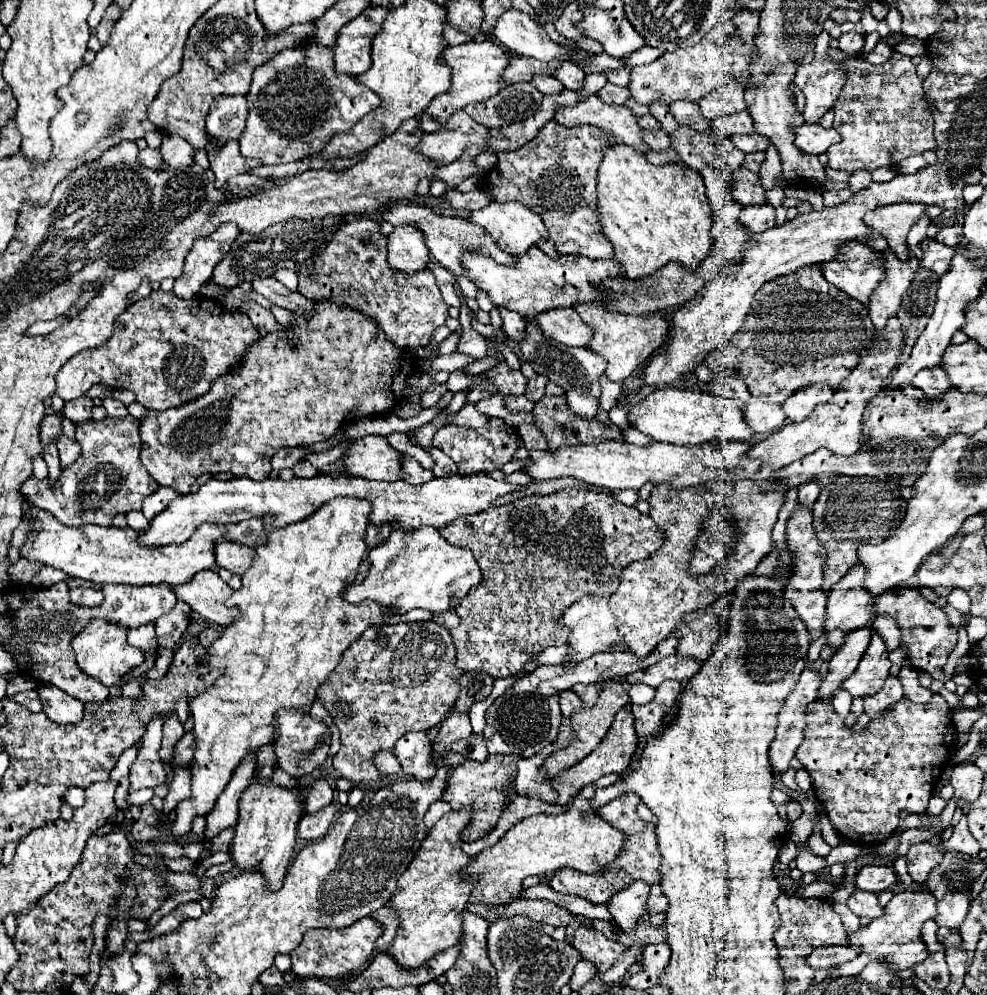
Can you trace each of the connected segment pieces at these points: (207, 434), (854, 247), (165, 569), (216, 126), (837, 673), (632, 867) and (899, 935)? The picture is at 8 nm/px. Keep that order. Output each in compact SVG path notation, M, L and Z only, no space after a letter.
M330 299L314 301L310 313L292 313L292 321L284 327L290 335L260 335L260 339L246 349L244 361L236 369L220 375L206 395L166 411L146 411L140 421L140 461L158 485L174 487L186 495L202 473L218 471L262 481L270 475L270 459L280 447L304 447L328 441L336 429L352 421L352 417L360 419L394 411L404 399L408 377L418 371L416 355L404 349L400 351L390 343L372 317L358 309L336 305Z
M854 239L846 241L832 261L822 261L820 269L828 283L864 305L868 305L870 293L882 279L882 267L874 249Z
M24 505L22 509L24 519L28 523L28 537L20 549L20 555L30 561L38 561L56 569L62 569L70 577L78 577L84 581L96 583L118 583L118 585L180 585L190 581L194 573L204 569L216 569L214 561L214 543L218 537L238 541L242 545L262 545L268 541L268 533L260 519L242 521L236 525L214 525L204 523L200 525L192 537L180 545L162 545L150 547L140 545L138 537L140 531L130 527L116 529L116 527L100 527L100 525L86 525L82 529L66 527L52 517L52 513L44 513L42 509L30 509Z
M244 95L216 97L206 115L206 131L220 143L228 139L238 139L246 125L248 105Z
M872 621L844 637L842 647L832 655L828 663L828 677L822 681L818 699L832 697L832 693L840 689L842 681L850 677L850 673L854 673L854 669L858 667L858 661L862 659L862 653L870 645L870 637L872 637Z
M624 793L620 797L616 797L614 801L610 801L608 805L600 807L598 809L598 817L604 819L606 823L610 823L614 829L620 829L624 833L624 847L620 851L620 855L616 857L616 861L612 861L610 865L606 865L602 871L598 873L580 873L580 871L574 871L574 869L562 869L558 871L552 881L550 881L550 887L554 891L560 891L560 893L570 893L570 895L578 895L578 897L584 897L592 903L608 903L618 891L626 889L630 883L642 879L650 885L654 883L660 883L660 871L658 871L658 865L660 865L660 855L658 855L658 845L656 845L656 833L654 833L654 825L642 821L636 813L636 805L640 803L640 797L636 793Z
M902 891L896 893L890 903L884 909L884 915L878 919L872 919L868 927L860 927L854 933L848 933L848 945L858 951L858 957L854 961L842 963L836 971L832 971L828 977L844 977L844 975L858 975L864 965L868 965L870 959L878 959L890 965L890 969L910 969L916 963L926 959L926 945L922 945L920 929L926 919L934 917L936 913L936 897L932 893L914 893L914 891Z

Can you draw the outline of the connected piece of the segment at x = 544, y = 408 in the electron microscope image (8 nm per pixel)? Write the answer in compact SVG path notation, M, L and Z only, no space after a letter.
M550 395L542 397L542 401L538 401L534 405L532 415L534 415L534 425L546 437L550 451L554 451L562 445L582 445L582 443L602 443L608 439L618 439L618 441L624 439L618 427L610 427L612 423L608 419L608 413L600 411L598 421L582 421L580 417L574 417L574 413L570 413L570 407L566 405L564 397L550 397Z

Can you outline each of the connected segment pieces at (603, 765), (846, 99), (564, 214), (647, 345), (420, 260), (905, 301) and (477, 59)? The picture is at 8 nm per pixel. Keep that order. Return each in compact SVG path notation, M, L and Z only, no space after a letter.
M628 703L628 705L624 705L624 707L616 713L614 723L612 723L612 729L606 733L606 737L598 743L598 747L596 747L590 755L586 755L578 765L570 767L566 773L560 773L558 777L554 777L554 779L550 781L552 787L558 791L558 803L560 803L560 805L568 803L568 799L574 797L574 795L580 791L580 787L584 787L584 785L596 781L596 779L602 777L604 773L624 771L624 769L630 765L630 759L632 759L632 755L634 755L634 751L636 751L636 745L638 745L638 737L636 737L636 731L634 731L634 715L630 713L630 707L632 707L632 705Z
M838 47L828 49L830 57L842 61L850 67L846 89L842 97L834 103L834 129L840 133L842 141L828 147L828 167L854 173L854 171L874 171L880 167L898 165L910 155L936 149L934 123L930 113L922 105L922 79L916 75L916 67L910 57L902 53L892 53L892 57L882 65L872 65L862 57L846 57Z
M550 119L544 127L546 131L540 129L538 137L528 141L522 149L498 153L498 165L484 175L482 189L496 203L518 201L538 213L558 253L596 259L596 227L600 227L596 173L604 151L612 147L612 143L602 129L592 125L566 129Z
M600 301L590 303L578 303L574 305L582 321L592 329L592 339L586 345L592 353L598 353L608 361L606 377L612 381L624 381L632 375L648 357L654 355L654 351L660 349L660 345L666 341L666 329L668 323L662 315L650 315L650 317L638 317L638 315L624 315L616 311L608 311Z
M394 227L388 235L388 263L400 273L418 273L426 269L430 253L422 233L414 227Z
M920 267L918 273L914 275L906 295L902 297L902 305L896 313L900 327L902 327L902 333L906 337L906 343L902 347L902 353L900 353L896 367L902 365L902 361L910 357L914 341L926 329L926 323L928 323L930 313L934 309L936 291L938 291L938 277L934 277L934 273L926 273L926 269Z
M492 41L464 43L464 45L456 45L456 47L446 47L446 51L442 53L442 61L446 65L450 65L450 69L452 69L452 73L450 73L452 83L450 83L450 89L446 93L438 95L426 107L426 111L420 115L418 129L422 129L424 133L434 133L434 131L442 129L442 125L448 121L448 117L452 113L464 109L468 103L478 103L482 99L494 97L498 93L498 89L506 87L506 83L500 81L500 73L510 63L510 57Z

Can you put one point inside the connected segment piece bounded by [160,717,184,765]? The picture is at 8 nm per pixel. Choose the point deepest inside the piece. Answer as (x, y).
(173, 730)

